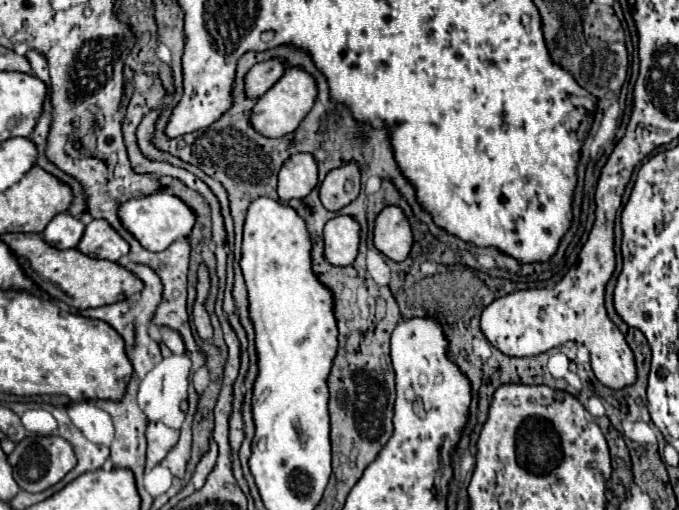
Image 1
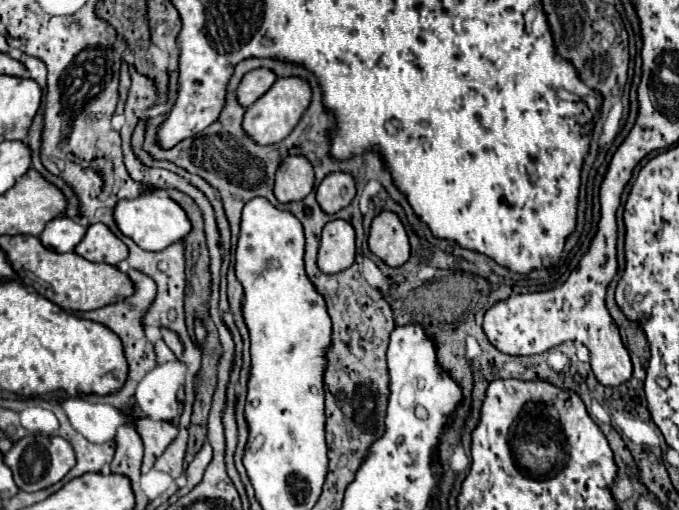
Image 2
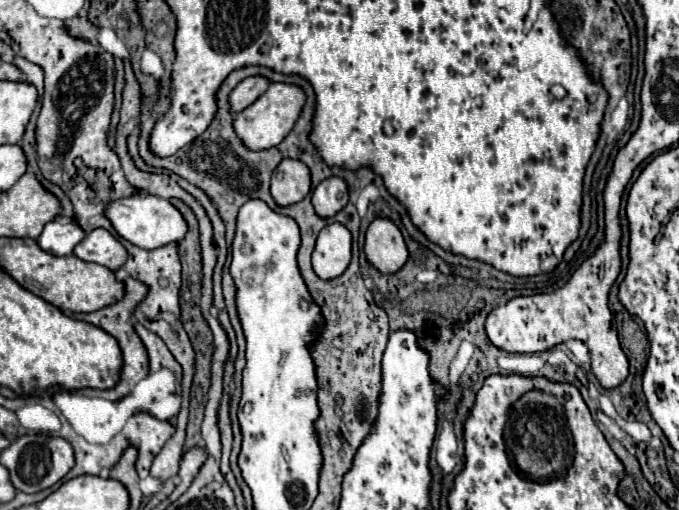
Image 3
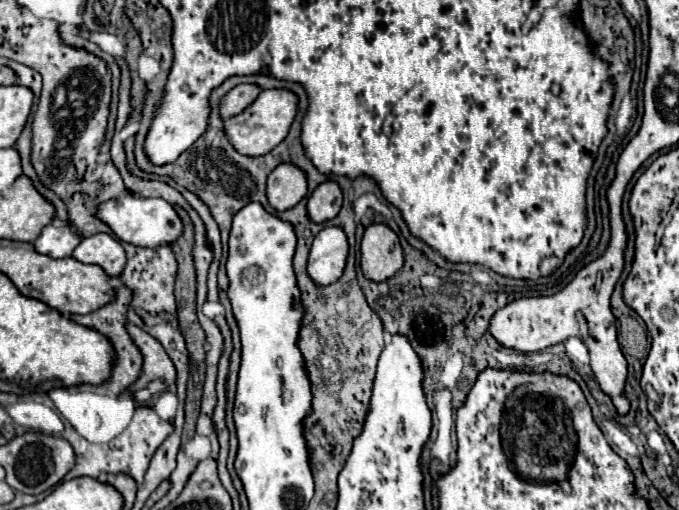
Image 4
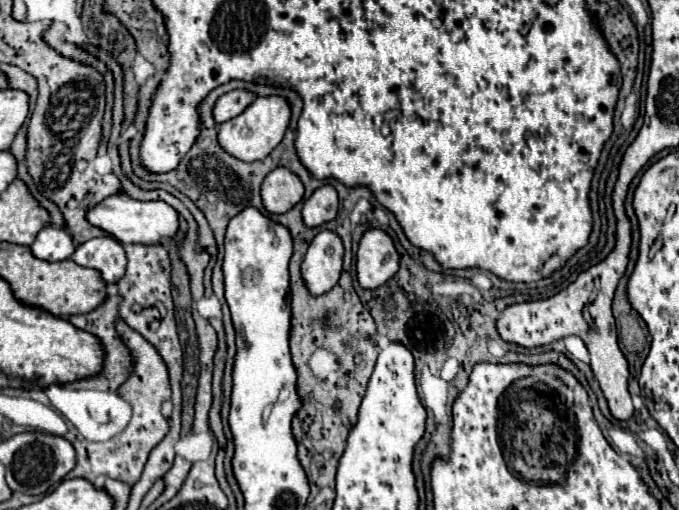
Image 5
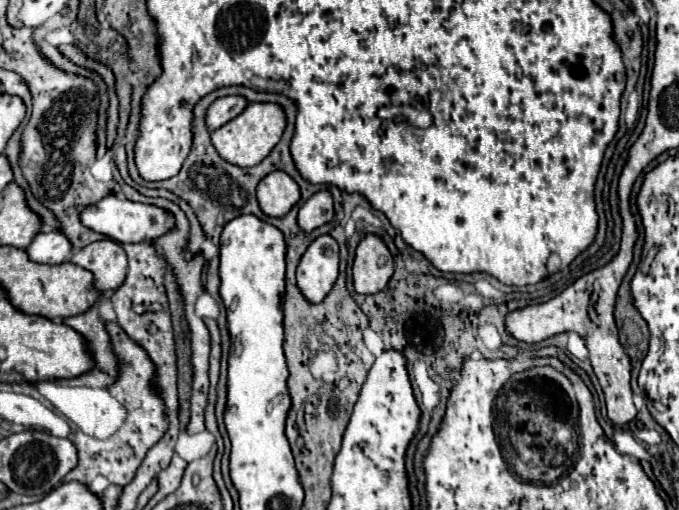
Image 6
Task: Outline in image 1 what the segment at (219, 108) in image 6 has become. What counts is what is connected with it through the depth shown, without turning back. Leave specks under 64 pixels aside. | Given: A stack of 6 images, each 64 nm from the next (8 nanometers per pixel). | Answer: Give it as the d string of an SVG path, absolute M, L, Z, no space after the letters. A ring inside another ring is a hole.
M270 58L266 62L252 66L250 72L246 74L246 94L250 98L262 96L268 88L272 88L272 84L276 84L276 80L280 80L284 72L286 62L282 58Z

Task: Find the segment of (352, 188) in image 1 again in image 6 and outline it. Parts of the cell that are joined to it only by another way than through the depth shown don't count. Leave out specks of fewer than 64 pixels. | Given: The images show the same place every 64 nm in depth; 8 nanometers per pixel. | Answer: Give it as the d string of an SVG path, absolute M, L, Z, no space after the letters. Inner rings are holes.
M328 190L316 192L302 204L298 212L298 224L304 232L312 232L314 228L330 222L332 218L334 218L334 198Z

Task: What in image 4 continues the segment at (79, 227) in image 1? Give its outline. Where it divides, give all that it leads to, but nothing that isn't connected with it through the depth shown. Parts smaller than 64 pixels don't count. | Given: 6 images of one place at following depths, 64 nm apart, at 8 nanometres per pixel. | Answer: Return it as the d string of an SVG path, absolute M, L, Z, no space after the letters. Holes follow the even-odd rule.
M48 224L42 230L42 234L36 238L34 246L40 254L52 256L52 258L66 258L74 252L80 240L82 240L80 234L70 224L62 224L62 226Z

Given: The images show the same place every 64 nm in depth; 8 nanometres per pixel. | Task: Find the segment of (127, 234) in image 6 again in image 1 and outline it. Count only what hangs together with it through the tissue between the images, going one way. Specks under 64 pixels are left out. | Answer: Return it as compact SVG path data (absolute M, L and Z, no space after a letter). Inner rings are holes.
M164 190L156 192L152 196L134 198L134 200L124 202L120 206L118 214L120 214L120 220L122 220L124 228L128 232L132 232L138 238L138 242L150 252L162 252L174 240L186 238L196 224L196 212L186 202L182 202L178 196L174 196L170 192L164 192Z

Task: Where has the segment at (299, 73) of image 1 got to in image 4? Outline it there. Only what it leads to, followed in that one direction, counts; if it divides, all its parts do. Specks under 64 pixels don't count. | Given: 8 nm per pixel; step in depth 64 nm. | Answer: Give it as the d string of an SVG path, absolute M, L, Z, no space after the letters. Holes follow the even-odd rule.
M262 90L260 96L238 116L232 116L226 120L226 134L228 140L234 144L234 148L246 156L262 156L268 154L274 146L278 146L284 136L288 134L294 116L296 116L296 94L292 90Z

